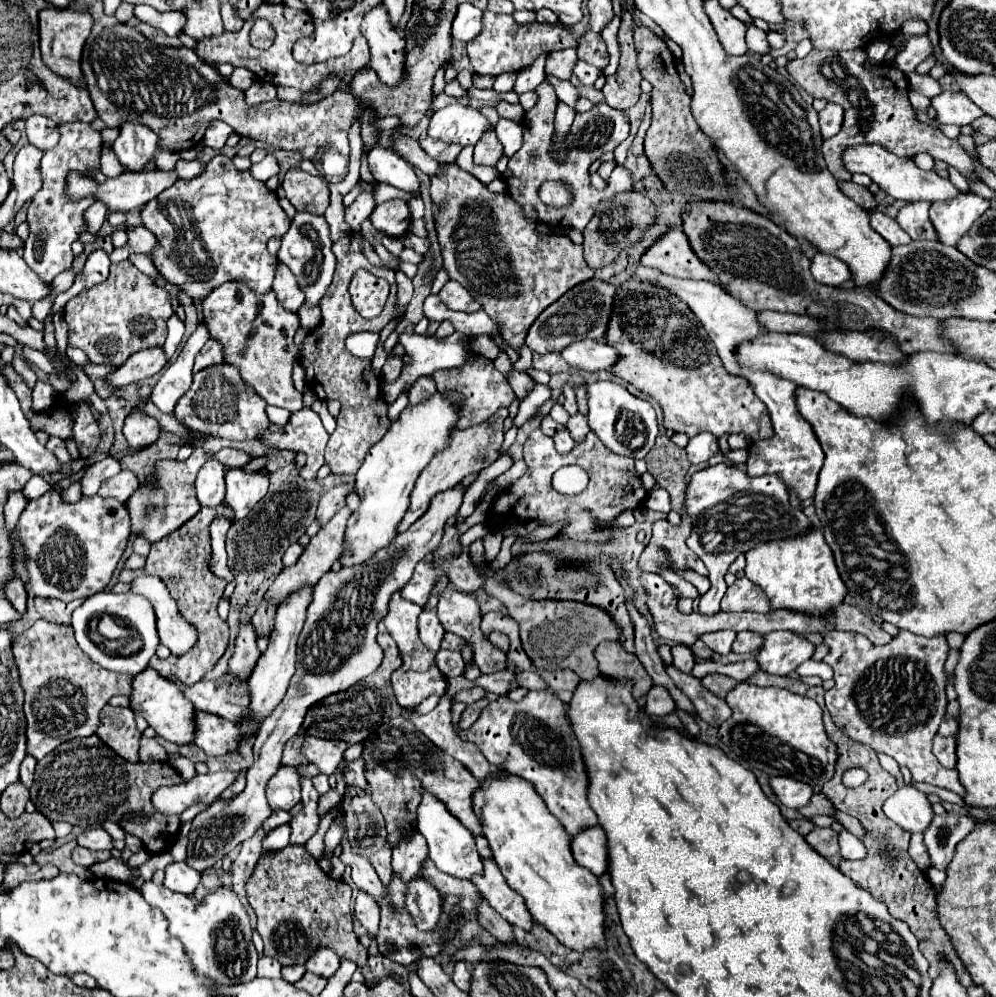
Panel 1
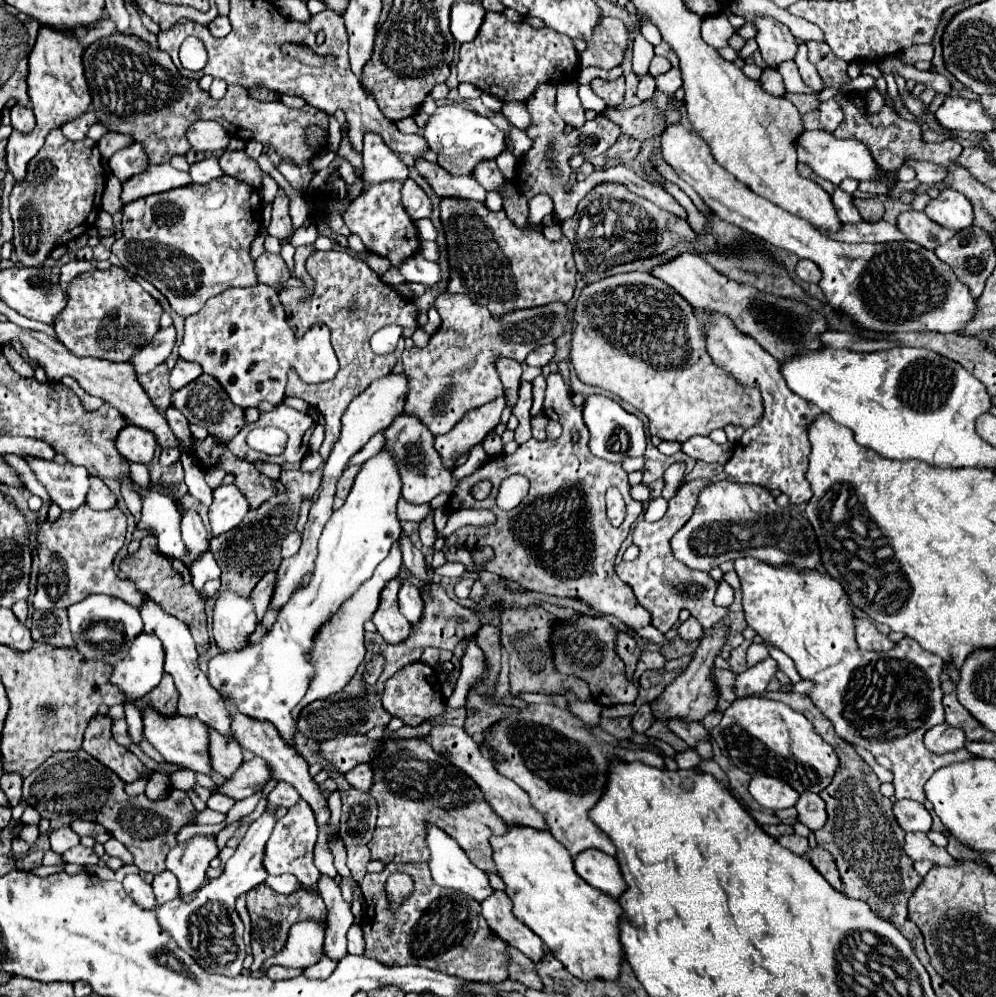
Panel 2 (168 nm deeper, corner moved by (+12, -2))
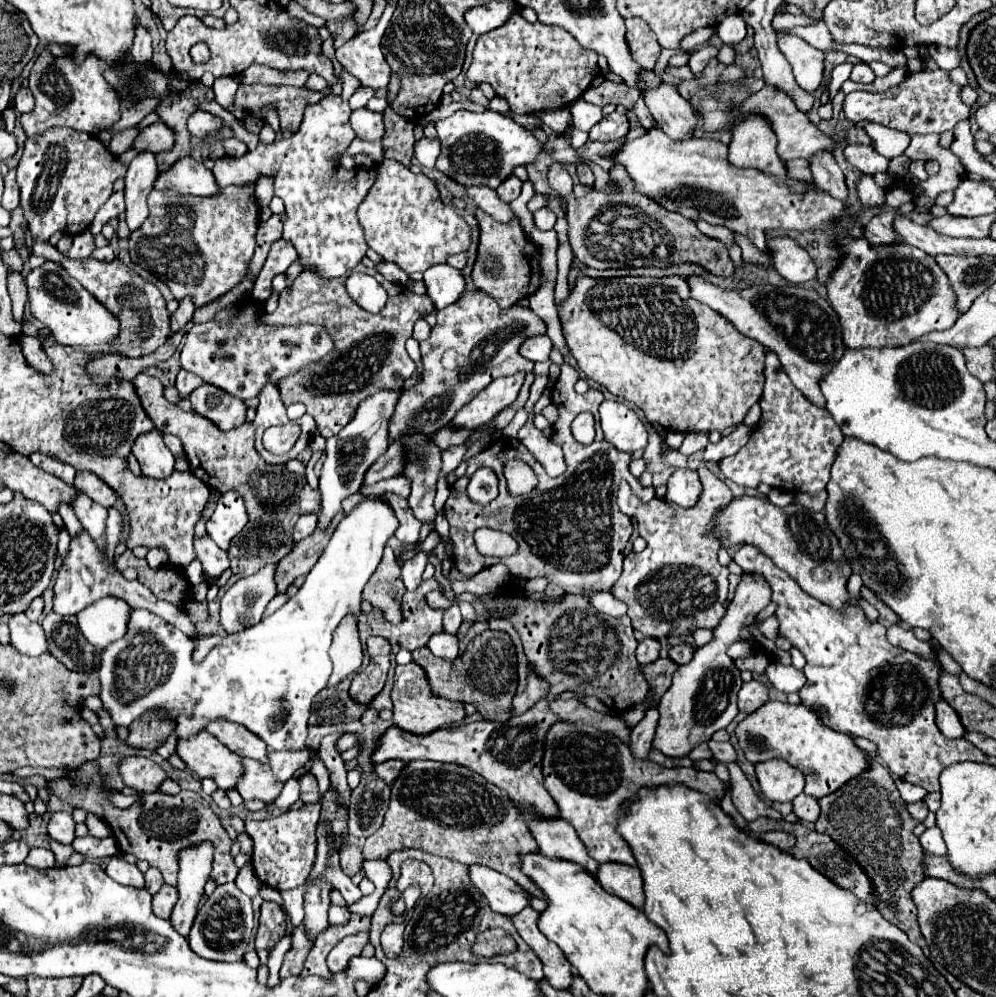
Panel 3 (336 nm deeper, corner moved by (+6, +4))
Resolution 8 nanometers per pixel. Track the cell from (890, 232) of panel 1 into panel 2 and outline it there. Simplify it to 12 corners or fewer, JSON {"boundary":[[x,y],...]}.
{"boundary":[[840,187],[832,205],[842,223],[862,221],[852,197]]}

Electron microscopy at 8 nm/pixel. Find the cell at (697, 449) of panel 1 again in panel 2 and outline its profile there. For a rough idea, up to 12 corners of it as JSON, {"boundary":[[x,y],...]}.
{"boundary":[[684,463],[664,473],[662,497],[668,501],[684,483]]}

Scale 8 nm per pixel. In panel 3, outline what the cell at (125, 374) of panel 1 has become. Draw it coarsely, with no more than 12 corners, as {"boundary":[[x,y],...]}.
{"boundary":[[190,297],[170,317],[170,331],[182,331],[192,319],[194,303]]}

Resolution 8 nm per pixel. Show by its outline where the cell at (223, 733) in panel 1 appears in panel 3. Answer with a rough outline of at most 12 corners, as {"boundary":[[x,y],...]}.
{"boundary":[[242,759],[236,789],[248,799],[272,803],[282,781],[268,765]]}

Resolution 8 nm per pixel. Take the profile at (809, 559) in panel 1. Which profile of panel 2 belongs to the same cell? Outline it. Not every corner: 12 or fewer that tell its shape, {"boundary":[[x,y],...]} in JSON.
{"boundary":[[734,561],[746,623],[784,651],[836,735],[924,803],[944,661],[860,651],[822,571]]}

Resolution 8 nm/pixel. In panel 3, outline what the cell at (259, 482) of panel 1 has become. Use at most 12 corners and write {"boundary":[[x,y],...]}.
{"boundary":[[240,493],[218,499],[206,529],[218,547],[228,549],[248,513]]}

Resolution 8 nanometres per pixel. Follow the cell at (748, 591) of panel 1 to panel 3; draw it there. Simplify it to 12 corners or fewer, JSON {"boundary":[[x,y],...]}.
{"boundary":[[706,465],[690,509],[618,507],[646,549],[626,555],[612,593],[646,637],[714,629],[728,567],[704,531],[732,491]]}

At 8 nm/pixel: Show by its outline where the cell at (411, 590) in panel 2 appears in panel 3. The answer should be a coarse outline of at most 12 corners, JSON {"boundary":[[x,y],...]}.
{"boundary":[[422,551],[402,563],[402,581],[410,591],[422,583]]}

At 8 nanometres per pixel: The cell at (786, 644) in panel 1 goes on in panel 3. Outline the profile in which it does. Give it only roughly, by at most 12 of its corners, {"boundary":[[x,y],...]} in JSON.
{"boundary":[[752,679],[738,691],[738,709],[756,711],[768,701],[768,687]]}

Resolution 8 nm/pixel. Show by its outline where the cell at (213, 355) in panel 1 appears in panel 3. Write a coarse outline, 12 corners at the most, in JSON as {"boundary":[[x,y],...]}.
{"boundary":[[180,369],[176,387],[188,397],[200,385],[200,377]]}

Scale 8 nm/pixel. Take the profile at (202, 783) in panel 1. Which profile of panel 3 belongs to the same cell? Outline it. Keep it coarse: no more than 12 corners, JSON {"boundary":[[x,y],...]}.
{"boundary":[[270,751],[268,765],[288,781],[308,763],[306,751]]}

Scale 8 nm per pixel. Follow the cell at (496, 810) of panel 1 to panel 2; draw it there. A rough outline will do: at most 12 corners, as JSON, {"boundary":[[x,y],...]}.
{"boundary":[[552,833],[490,843],[514,915],[576,979],[624,963],[618,861]]}

